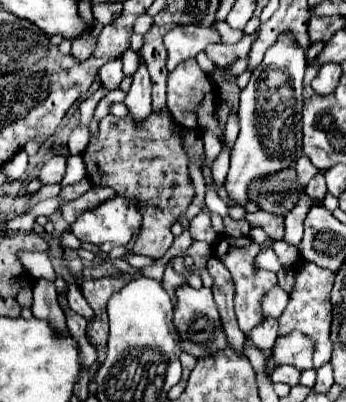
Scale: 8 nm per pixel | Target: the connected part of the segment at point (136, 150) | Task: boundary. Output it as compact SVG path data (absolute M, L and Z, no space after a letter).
M168 110L152 112L142 126L128 114L126 118L106 116L100 122L98 136L82 152L88 180L94 186L110 186L118 194L138 198L144 204L144 224L134 242L134 254L162 258L174 242L170 226L185 213L194 196L189 175L190 158L180 146L180 136L174 132L174 120Z

